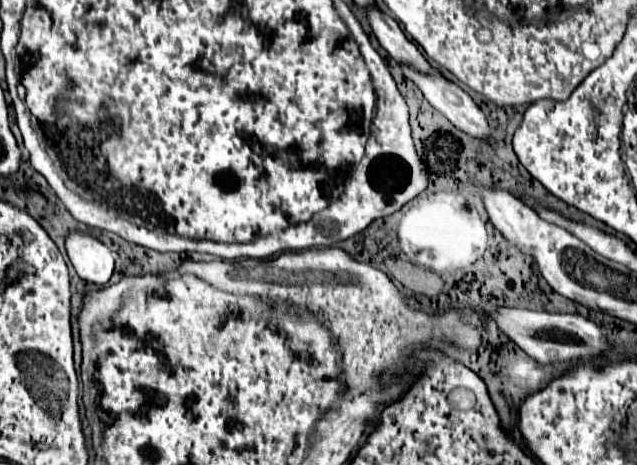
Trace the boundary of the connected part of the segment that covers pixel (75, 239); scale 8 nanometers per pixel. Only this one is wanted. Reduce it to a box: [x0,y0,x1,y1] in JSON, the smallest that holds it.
[65,233,113,285]

